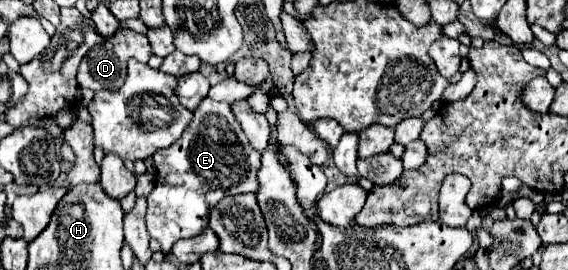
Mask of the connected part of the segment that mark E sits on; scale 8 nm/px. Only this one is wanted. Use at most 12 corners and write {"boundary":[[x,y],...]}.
{"boundary":[[204,98],[154,152],[150,236],[170,254],[224,196],[258,190],[260,152]]}

